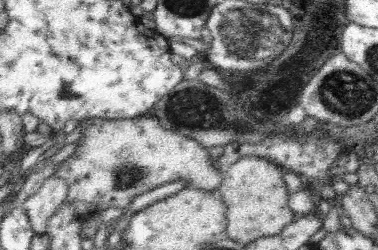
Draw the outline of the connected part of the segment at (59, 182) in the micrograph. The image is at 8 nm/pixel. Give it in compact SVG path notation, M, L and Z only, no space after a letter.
M57 175L43 180L43 184L21 206L24 214L31 221L36 234L47 231L47 220L53 217L58 207L63 204L69 194L69 184Z

